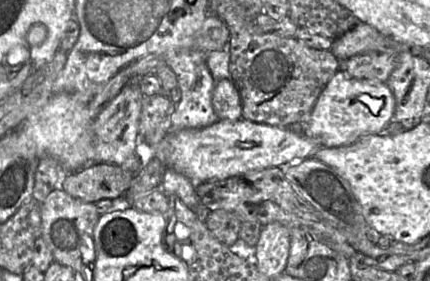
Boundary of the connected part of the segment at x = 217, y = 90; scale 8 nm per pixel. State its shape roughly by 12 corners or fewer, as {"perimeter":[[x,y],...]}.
{"perimeter":[[230,78],[216,81],[212,105],[220,120],[242,118],[241,97]]}

